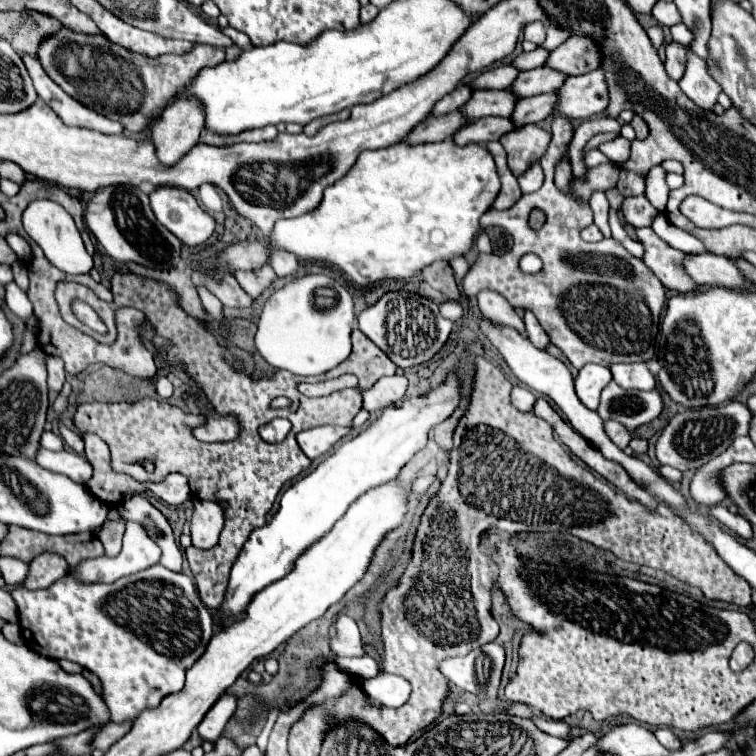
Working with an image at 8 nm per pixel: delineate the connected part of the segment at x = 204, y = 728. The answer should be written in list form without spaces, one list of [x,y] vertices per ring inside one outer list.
[[[230,692],[222,694],[222,698],[208,710],[208,714],[204,716],[204,720],[200,722],[198,726],[198,734],[204,738],[204,740],[210,740],[210,742],[216,742],[226,726],[226,722],[232,718],[232,714],[236,712],[236,702],[238,698]]]

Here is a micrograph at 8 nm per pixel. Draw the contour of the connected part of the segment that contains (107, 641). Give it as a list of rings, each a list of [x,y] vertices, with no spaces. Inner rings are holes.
[[[160,564],[150,566],[150,568],[146,568],[146,570],[142,570],[142,572],[136,572],[136,574],[124,576],[124,578],[112,582],[112,584],[104,584],[104,582],[100,582],[100,584],[98,584],[98,582],[80,582],[76,576],[66,574],[66,576],[62,576],[58,582],[54,582],[52,586],[48,586],[48,588],[44,588],[44,590],[34,590],[34,592],[32,592],[32,590],[26,590],[26,588],[18,586],[18,588],[12,590],[12,598],[14,598],[16,606],[18,606],[20,630],[22,630],[22,636],[24,636],[24,640],[26,640],[26,644],[28,644],[32,650],[36,650],[38,654],[42,654],[42,656],[48,656],[48,658],[54,658],[54,660],[66,658],[66,660],[78,662],[82,668],[94,672],[94,674],[100,678],[100,682],[102,682],[102,694],[104,694],[106,704],[108,704],[108,708],[110,708],[112,722],[116,722],[116,724],[122,724],[122,722],[126,722],[126,720],[136,720],[138,714],[142,714],[144,710],[156,708],[156,706],[162,702],[164,696],[182,690],[186,670],[204,654],[204,650],[206,650],[206,646],[208,646],[208,642],[210,642],[210,638],[212,638],[212,634],[214,634],[212,616],[210,616],[208,608],[202,604],[194,580],[192,580],[190,576],[186,576],[184,572],[170,572],[170,570],[166,570],[164,566],[160,566]],[[158,612],[166,612],[166,614],[168,614],[168,624],[164,624],[166,618],[164,618],[162,614],[158,616]]]

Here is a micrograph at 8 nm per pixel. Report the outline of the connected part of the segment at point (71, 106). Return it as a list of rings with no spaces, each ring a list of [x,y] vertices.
[[[22,54],[22,60],[24,66],[28,68],[28,74],[34,82],[38,96],[62,118],[62,122],[66,122],[66,126],[82,126],[102,134],[120,134],[124,130],[120,122],[112,122],[106,116],[100,116],[94,110],[88,110],[86,106],[70,98],[58,84],[54,84],[48,78],[48,74],[44,74],[36,56]]]

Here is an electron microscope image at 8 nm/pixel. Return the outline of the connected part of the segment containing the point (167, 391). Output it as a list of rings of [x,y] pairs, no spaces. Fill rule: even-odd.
[[[162,376],[155,383],[156,393],[163,399],[168,399],[174,392],[172,383],[166,376]]]

